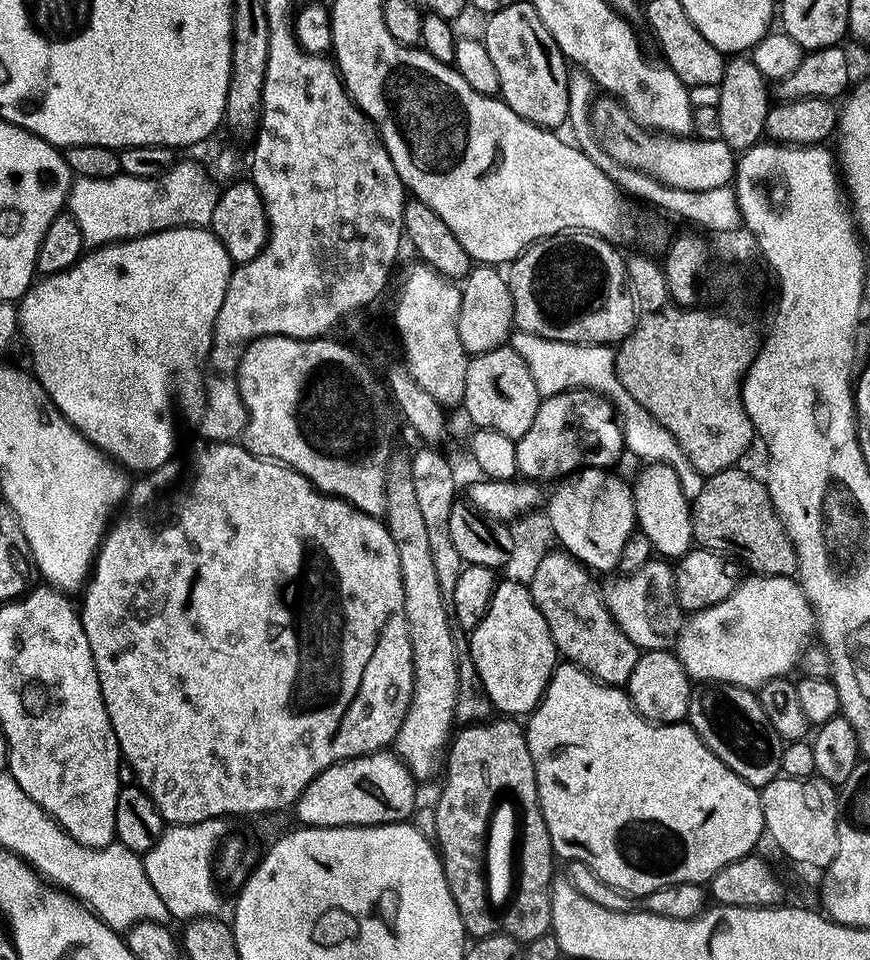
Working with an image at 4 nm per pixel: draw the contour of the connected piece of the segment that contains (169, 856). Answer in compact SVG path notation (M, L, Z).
M216 817L196 824L167 825L158 842L143 855L146 876L173 919L187 922L194 918L211 917L218 912L220 898L214 886L214 861L225 839L225 824L223 819Z

